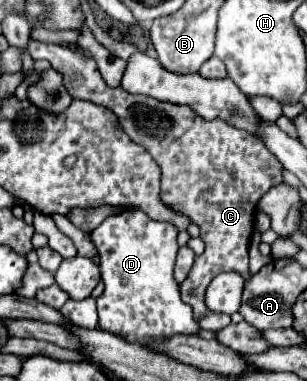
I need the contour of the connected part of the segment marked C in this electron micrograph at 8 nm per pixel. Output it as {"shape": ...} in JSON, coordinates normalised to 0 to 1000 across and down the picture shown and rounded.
{"shape":[[[94,100],[88,115],[88,142],[107,157],[160,157],[173,168],[179,184],[192,184],[212,199],[212,231],[225,236],[225,247],[238,257],[257,262],[290,262],[309,273],[329,273],[342,283],[355,283],[362,294],[381,299],[407,352],[453,383],[479,388],[498,409],[498,420],[518,430],[524,441],[524,520],[531,535],[544,535],[550,546],[564,546],[570,556],[609,567],[629,588],[642,588],[655,598],[655,630],[668,635],[668,661],[655,672],[635,677],[635,693],[616,714],[616,724],[603,730],[603,740],[590,745],[590,782],[629,808],[635,835],[648,845],[655,861],[668,866],[720,866],[739,850],[752,850],[746,829],[713,829],[687,814],[674,814],[674,803],[661,798],[661,777],[668,761],[681,751],[681,740],[720,719],[720,714],[779,714],[798,735],[818,730],[811,714],[811,640],[818,640],[818,619],[831,604],[831,556],[837,556],[837,530],[850,525],[850,514],[883,493],[922,478],[915,467],[915,430],[909,420],[896,420],[896,409],[883,409],[883,399],[870,399],[870,388],[857,383],[857,373],[824,357],[818,346],[792,346],[752,325],[739,325],[733,315],[661,315],[661,304],[648,304],[629,283],[590,278],[590,273],[544,273],[544,268],[518,268],[492,252],[466,252],[466,247],[427,247],[414,236],[388,231],[355,231],[342,220],[342,210],[329,205],[309,157],[277,152],[277,147],[251,147],[244,136],[199,126],[192,115],[160,115],[160,110],[127,110]]]}

